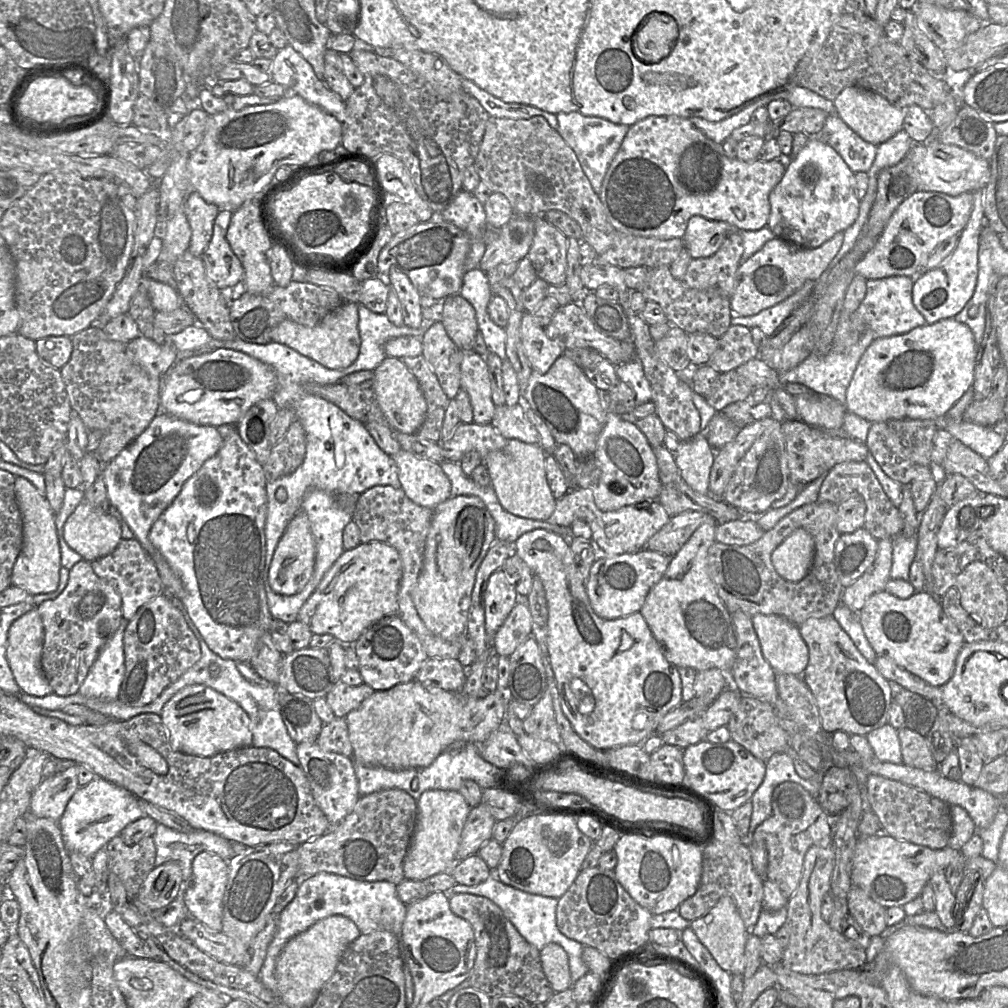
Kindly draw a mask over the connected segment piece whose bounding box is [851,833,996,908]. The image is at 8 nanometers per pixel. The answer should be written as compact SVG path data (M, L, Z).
M880 833L858 838L851 870L851 885L866 891L875 902L885 908L902 907L920 896L923 887L936 871L945 870L949 865L963 865L965 871L976 871L986 880L995 870L996 863L982 855L966 859L960 850L949 846L935 850Z

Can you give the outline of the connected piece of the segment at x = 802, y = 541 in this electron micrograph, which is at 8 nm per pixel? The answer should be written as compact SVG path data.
M799 528L773 551L771 562L783 579L797 582L808 574L813 563L814 552L815 543L812 535Z

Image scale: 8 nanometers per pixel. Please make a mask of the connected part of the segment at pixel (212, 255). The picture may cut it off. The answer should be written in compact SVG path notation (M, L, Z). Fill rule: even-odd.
M220 210L213 225L212 238L202 254L207 277L221 291L242 285L244 269L226 238L233 211Z

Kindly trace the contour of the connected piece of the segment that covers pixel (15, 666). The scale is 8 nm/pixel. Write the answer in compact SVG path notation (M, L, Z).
M36 607L20 616L8 631L8 648L6 657L21 693L34 697L48 695L53 692L41 668L41 657L44 642L44 628L41 616Z

